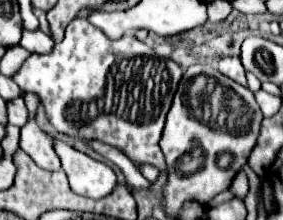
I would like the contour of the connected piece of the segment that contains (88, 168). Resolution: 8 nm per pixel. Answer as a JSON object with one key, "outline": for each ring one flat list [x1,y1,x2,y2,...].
{"outline":[[51,133,47,135,55,141,55,151,63,163,63,171,67,173,69,185,75,193,91,199,101,199,115,189,117,177,109,165,91,159,75,147,59,141]]}

